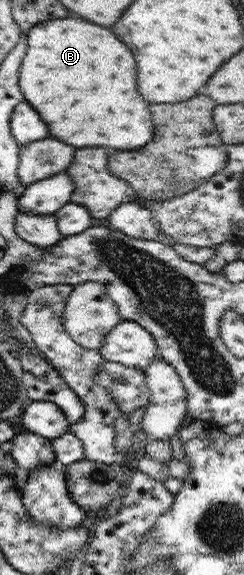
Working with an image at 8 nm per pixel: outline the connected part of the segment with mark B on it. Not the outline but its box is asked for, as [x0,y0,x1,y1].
[20,19,154,149]

